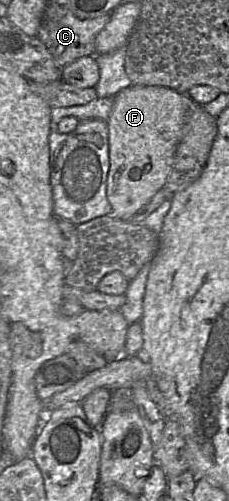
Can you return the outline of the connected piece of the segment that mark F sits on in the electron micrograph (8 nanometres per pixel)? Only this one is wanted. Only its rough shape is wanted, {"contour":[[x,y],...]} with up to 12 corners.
{"contour":[[131,85],[108,119],[111,215],[164,186],[191,102]]}

